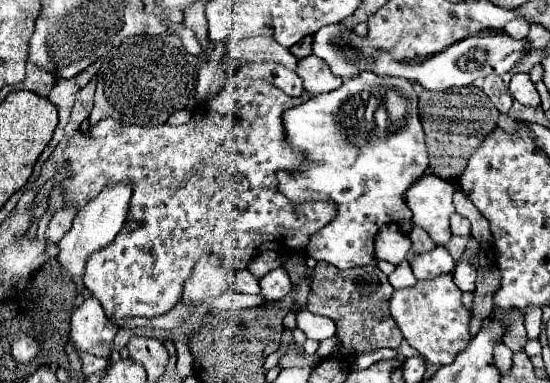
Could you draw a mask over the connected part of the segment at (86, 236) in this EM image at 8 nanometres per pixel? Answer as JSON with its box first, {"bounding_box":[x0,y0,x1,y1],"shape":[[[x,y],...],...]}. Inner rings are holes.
{"bounding_box":[58,181,132,287],"shape":[[[120,181],[120,183],[114,183],[114,185],[106,185],[98,193],[98,197],[90,199],[84,207],[80,207],[76,211],[76,217],[72,221],[72,229],[58,243],[58,247],[60,247],[58,261],[64,269],[64,273],[72,277],[76,287],[84,285],[82,283],[82,273],[84,273],[84,263],[86,263],[88,255],[92,251],[98,251],[98,249],[106,247],[108,243],[112,243],[114,237],[120,233],[120,229],[126,221],[128,209],[130,209],[130,197],[132,197],[132,183],[130,181]]]}

